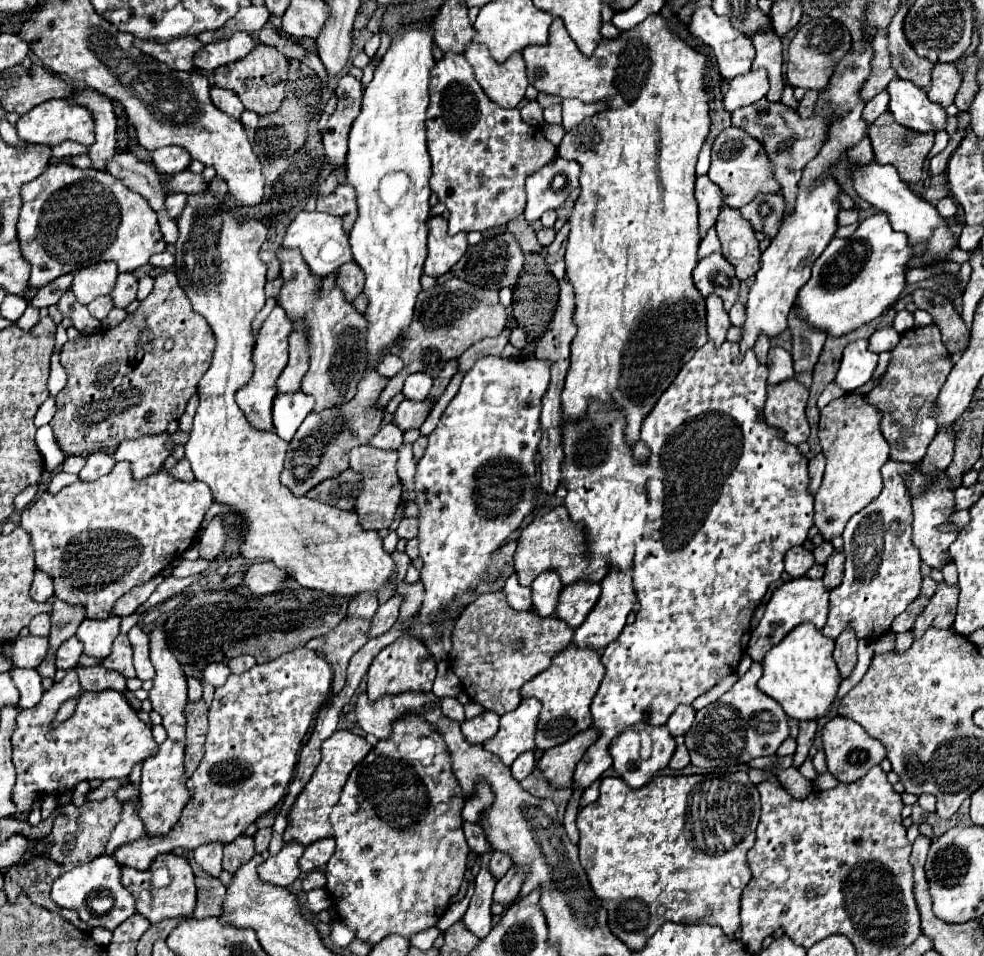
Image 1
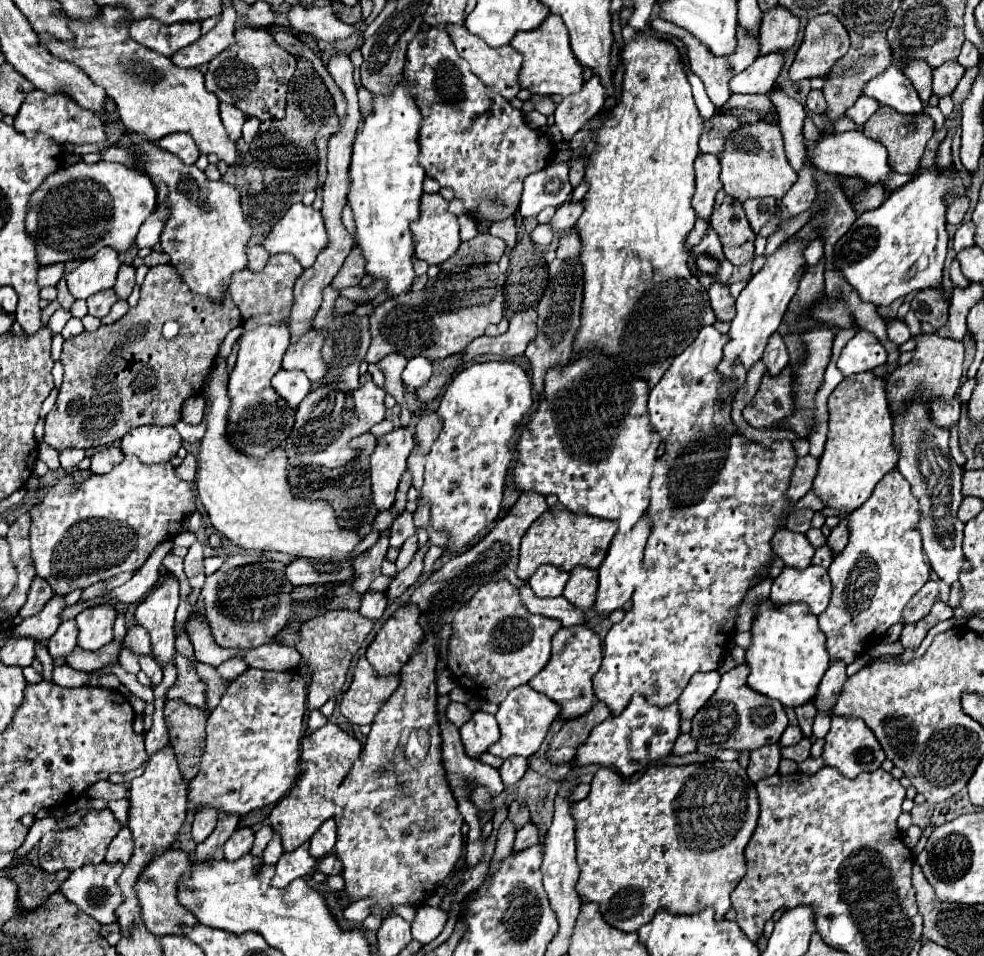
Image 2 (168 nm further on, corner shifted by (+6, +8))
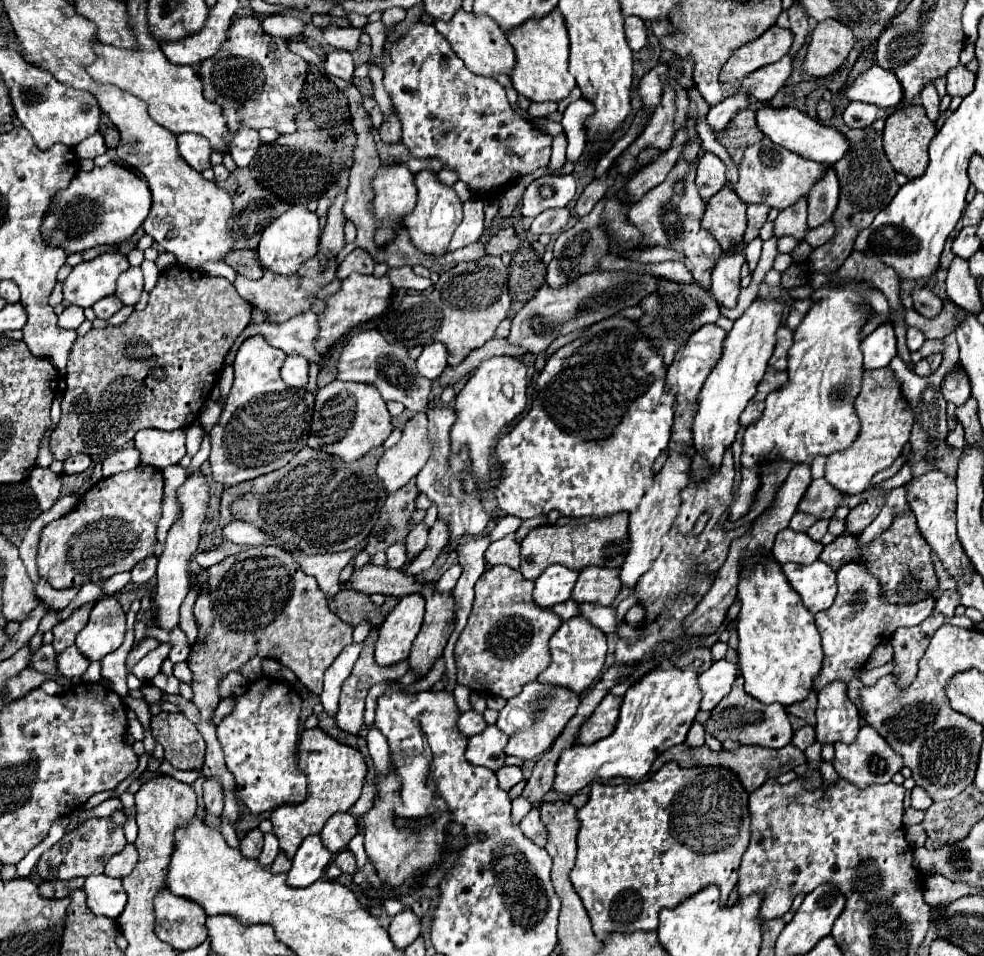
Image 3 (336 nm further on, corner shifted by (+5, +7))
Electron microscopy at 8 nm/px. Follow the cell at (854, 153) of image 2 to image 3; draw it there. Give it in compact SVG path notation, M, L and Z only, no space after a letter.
M762 105L756 111L756 125L760 127L760 131L776 145L782 145L806 159L818 161L818 163L826 163L826 165L834 165L838 159L842 159L842 155L848 151L848 139L838 133L834 127L822 125L820 121L812 119L810 115L802 113L800 109L794 107L770 107L770 105Z

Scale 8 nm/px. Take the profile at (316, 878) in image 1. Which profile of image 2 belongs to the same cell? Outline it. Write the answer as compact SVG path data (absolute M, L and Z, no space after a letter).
M329 854L329 856L323 856L319 862L317 862L317 872L323 872L325 876L329 874L339 874L341 872L341 862L337 860L337 856Z

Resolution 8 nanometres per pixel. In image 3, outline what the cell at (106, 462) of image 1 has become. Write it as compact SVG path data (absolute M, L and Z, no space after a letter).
M124 447L124 449L108 455L104 459L104 463L102 463L104 477L110 477L110 475L116 475L116 473L134 469L138 465L140 465L140 451L134 449L134 447Z

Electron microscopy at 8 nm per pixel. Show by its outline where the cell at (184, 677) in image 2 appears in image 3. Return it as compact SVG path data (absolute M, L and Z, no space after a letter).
M250 547L244 549L236 555L226 557L224 561L220 561L218 565L212 565L208 569L208 577L210 577L210 601L212 601L212 613L214 613L214 627L212 633L206 641L206 645L196 651L190 653L190 669L194 673L194 683L192 683L192 691L194 691L194 699L192 703L200 709L202 713L202 721L198 723L198 731L202 733L204 741L206 741L206 763L204 763L204 777L218 777L220 783L224 785L224 807L222 815L228 821L236 821L238 819L238 805L236 805L234 787L234 777L228 773L226 765L224 765L224 753L220 747L220 741L216 737L216 727L212 725L212 713L218 705L218 683L222 681L222 677L226 677L230 671L240 669L250 657L258 655L258 657L272 657L276 661L280 661L284 667L292 669L298 677L298 681L312 693L320 695L322 693L322 675L324 671L332 665L332 661L340 655L340 651L352 643L352 625L342 623L336 615L330 613L328 603L324 593L320 591L318 583L314 577L306 575L300 565L292 559L292 555L280 547Z

